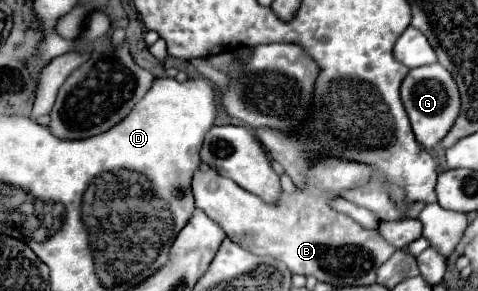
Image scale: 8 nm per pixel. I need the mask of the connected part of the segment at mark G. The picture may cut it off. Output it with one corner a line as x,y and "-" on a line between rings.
438,62
422,66
422,68
412,68
406,74
406,78
402,80
400,98
402,98
404,110
410,118
414,136
424,148
432,148
434,144
438,144
444,138
444,134
450,130
450,126
454,124
458,110
460,110
458,86
452,80
450,72
446,68
442,68

